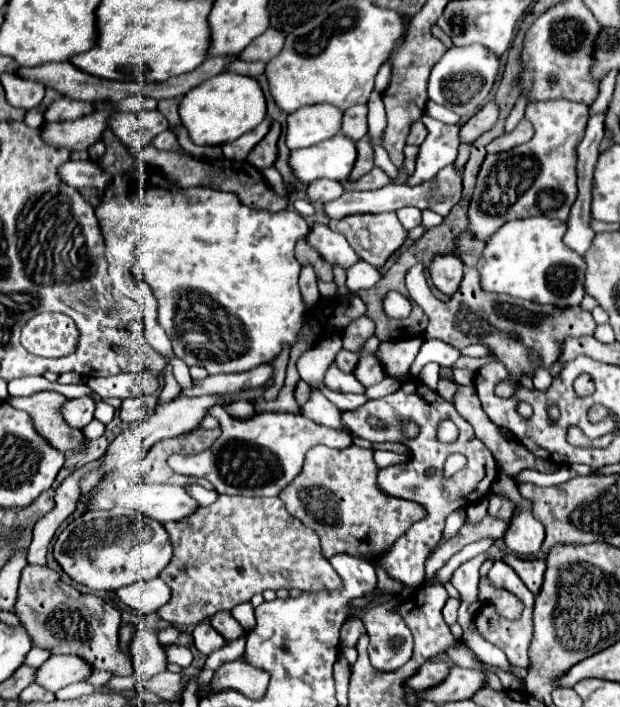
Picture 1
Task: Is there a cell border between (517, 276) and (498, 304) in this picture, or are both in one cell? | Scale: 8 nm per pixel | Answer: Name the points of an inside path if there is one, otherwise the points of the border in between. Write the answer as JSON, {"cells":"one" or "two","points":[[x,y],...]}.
{"cells":"two","points":[[476,268],[479,272],[480,286],[487,293],[505,294],[527,301],[539,302],[541,305],[552,305],[562,308]]}

